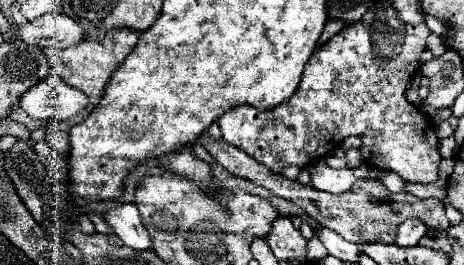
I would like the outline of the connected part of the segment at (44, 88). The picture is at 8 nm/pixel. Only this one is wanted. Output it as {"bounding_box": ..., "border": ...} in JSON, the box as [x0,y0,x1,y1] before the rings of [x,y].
{"bounding_box":[19,76,89,120],"border":[[[47,76],[37,86],[29,88],[19,100],[19,108],[27,112],[31,120],[71,120],[75,114],[85,110],[89,96],[65,84],[55,76]]]}

